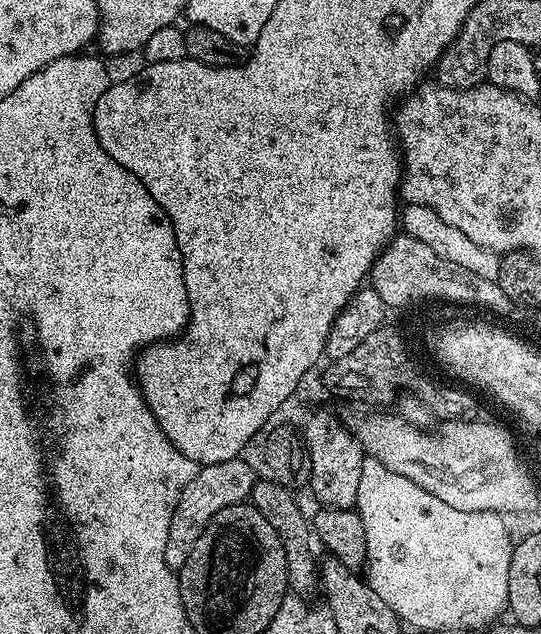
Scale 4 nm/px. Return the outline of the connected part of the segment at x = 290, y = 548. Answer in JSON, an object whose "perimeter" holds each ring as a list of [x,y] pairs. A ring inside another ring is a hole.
{"perimeter":[[[273,480],[255,481],[254,491],[249,496],[249,501],[276,528],[280,540],[284,544],[284,560],[288,572],[288,587],[295,595],[310,596],[313,590],[317,591],[320,586],[320,562],[314,559],[314,550],[310,547],[312,542],[312,522],[302,511],[300,503],[294,499],[295,491],[288,486],[281,486]]]}

